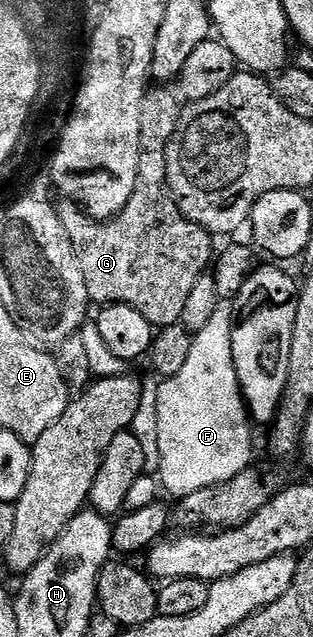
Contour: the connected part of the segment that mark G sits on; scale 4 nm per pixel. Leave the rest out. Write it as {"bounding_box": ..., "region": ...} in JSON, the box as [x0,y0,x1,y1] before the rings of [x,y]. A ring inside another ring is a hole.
{"bounding_box":[56,88,215,327],"region":[[[150,88],[143,99],[137,186],[121,214],[110,221],[97,221],[71,200],[62,200],[62,205],[56,206],[61,225],[67,231],[71,247],[79,259],[90,302],[97,304],[98,301],[101,307],[130,305],[155,327],[180,322],[191,287],[206,276],[215,257],[214,250],[208,249],[210,238],[197,227],[190,228],[189,233],[189,245],[193,249],[149,249],[149,237],[167,236],[169,229],[165,225],[179,221],[177,205],[165,183],[165,152],[175,127],[179,127],[183,105],[178,94],[169,89],[172,88]]]}

